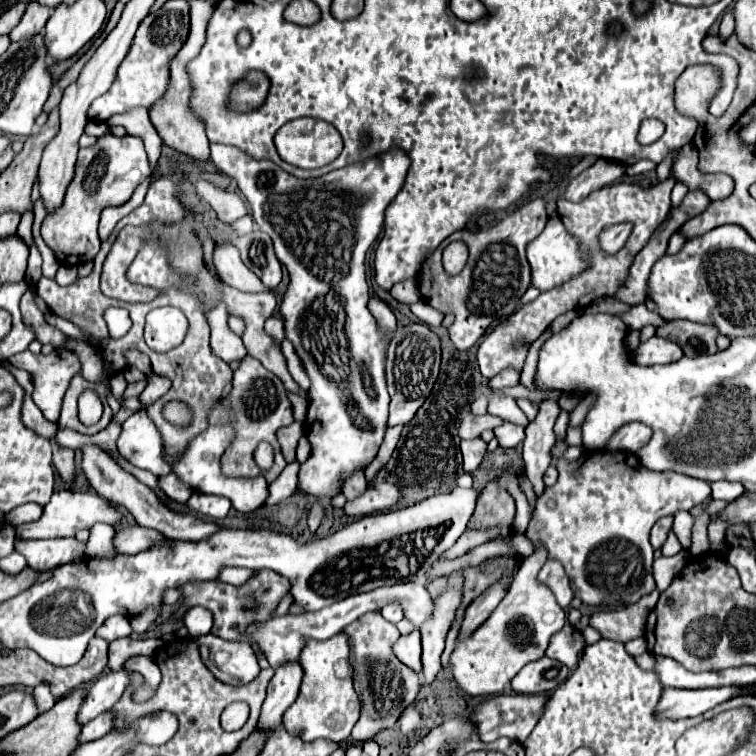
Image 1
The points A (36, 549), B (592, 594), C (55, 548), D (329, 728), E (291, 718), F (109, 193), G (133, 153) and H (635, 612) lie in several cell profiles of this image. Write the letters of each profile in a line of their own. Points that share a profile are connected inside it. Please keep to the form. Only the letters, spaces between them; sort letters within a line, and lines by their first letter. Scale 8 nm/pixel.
A C
B
D E
F G
H

